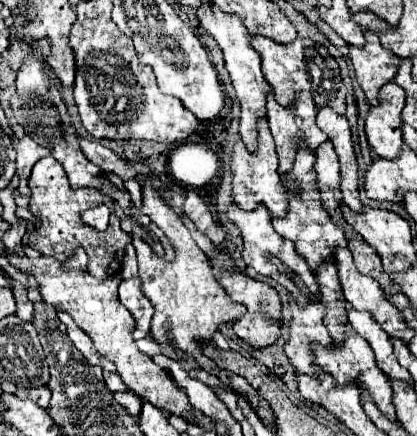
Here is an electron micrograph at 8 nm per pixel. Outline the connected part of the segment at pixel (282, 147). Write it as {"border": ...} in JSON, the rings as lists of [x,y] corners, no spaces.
{"border":[[[303,91],[297,95],[295,103],[291,107],[281,107],[277,101],[275,101],[275,95],[271,93],[269,95],[269,101],[267,101],[267,119],[269,119],[269,129],[273,133],[273,139],[277,143],[277,155],[279,155],[279,175],[283,179],[283,183],[287,183],[287,187],[291,191],[295,191],[295,183],[291,183],[291,179],[287,179],[287,171],[291,171],[293,167],[293,161],[295,161],[295,151],[299,151],[301,147],[307,147],[309,151],[317,151],[321,143],[327,141],[327,135],[323,131],[319,131],[319,127],[315,125],[315,115],[317,115],[317,109],[315,109],[315,103],[309,95],[309,91]]]}

